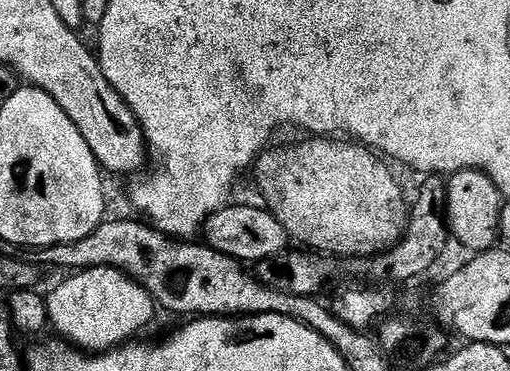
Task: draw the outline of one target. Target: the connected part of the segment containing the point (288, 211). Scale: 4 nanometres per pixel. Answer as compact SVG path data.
M343 138L303 139L307 140L292 147L266 149L256 157L253 165L264 205L281 222L288 237L304 249L336 258L373 257L394 247L406 230L409 200L403 197L402 186L382 164L384 161L359 142L348 142Z

